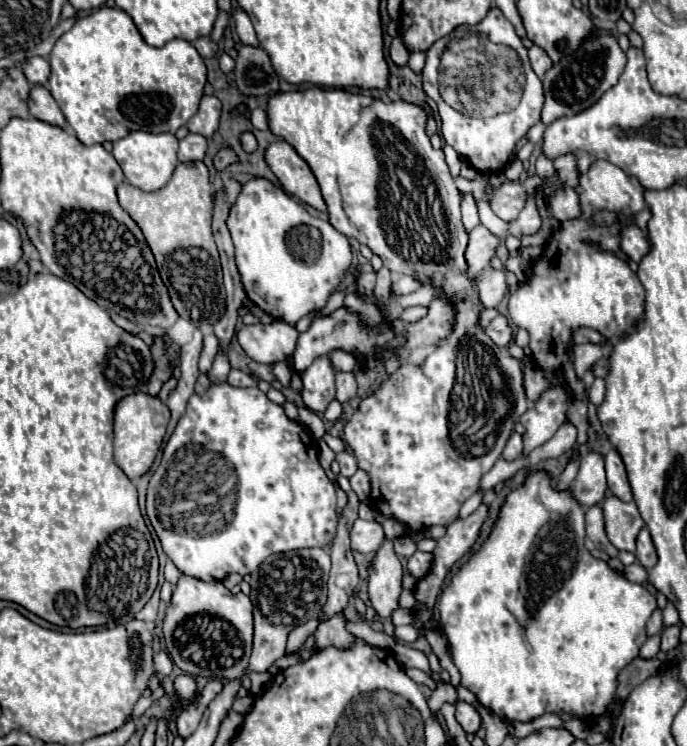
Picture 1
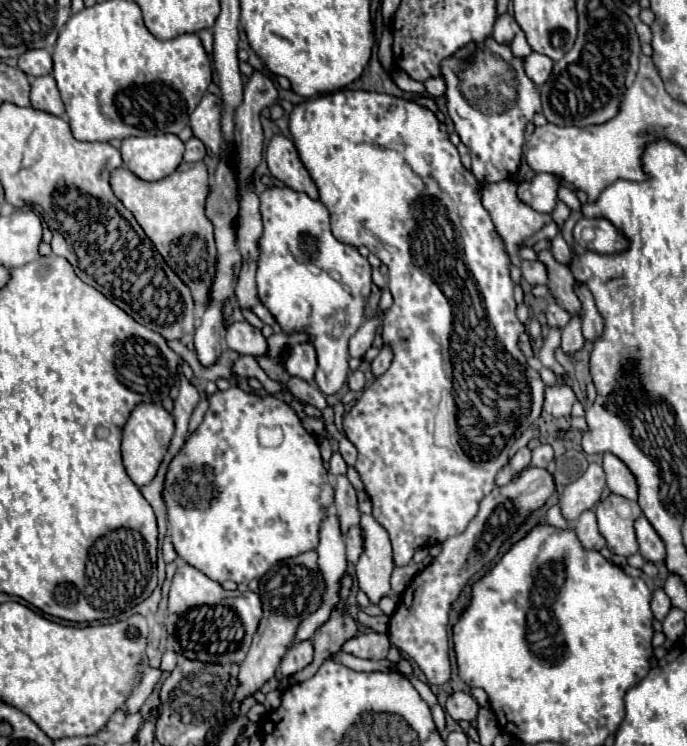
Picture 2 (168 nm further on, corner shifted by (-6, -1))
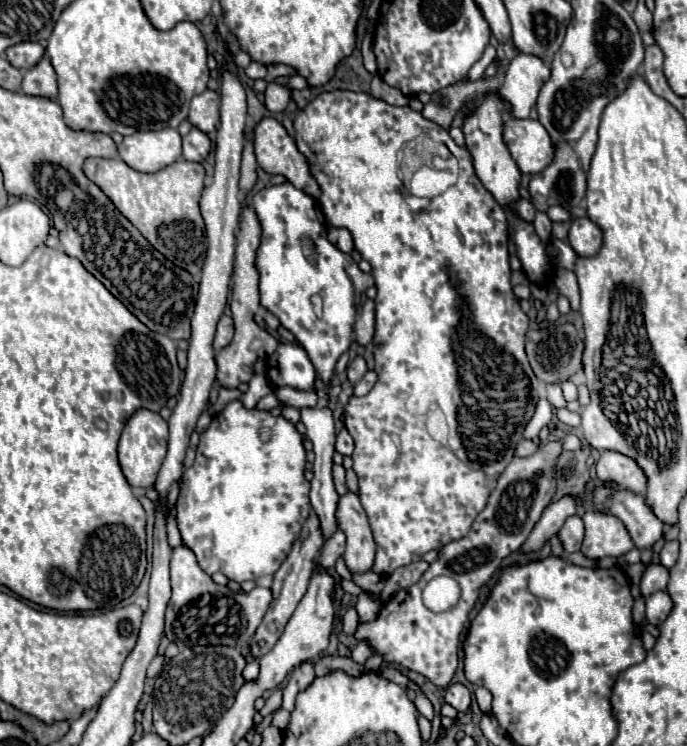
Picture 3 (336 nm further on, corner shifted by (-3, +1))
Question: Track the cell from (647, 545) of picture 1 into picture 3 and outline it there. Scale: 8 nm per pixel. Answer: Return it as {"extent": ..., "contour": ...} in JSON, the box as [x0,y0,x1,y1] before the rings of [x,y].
{"extent":[594,486,664,550],"contour":[[[600,486],[594,490],[594,502],[598,510],[604,510],[604,500],[610,494],[612,504],[608,508],[608,514],[614,514],[624,522],[638,550],[652,548],[652,544],[662,538],[664,524],[650,512],[644,498],[626,490],[610,490],[608,486]]]}

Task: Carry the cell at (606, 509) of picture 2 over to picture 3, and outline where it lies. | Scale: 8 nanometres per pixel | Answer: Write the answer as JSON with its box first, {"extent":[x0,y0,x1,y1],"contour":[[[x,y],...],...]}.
{"extent":[582,510,634,558],"contour":[[[588,510],[584,516],[586,538],[582,542],[582,552],[588,558],[604,558],[604,556],[622,556],[634,548],[626,526],[612,514]]]}

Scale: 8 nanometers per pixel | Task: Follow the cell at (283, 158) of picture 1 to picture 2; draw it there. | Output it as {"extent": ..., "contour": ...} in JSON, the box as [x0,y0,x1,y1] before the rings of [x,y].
{"extent":[265,134,319,200],"contour":[[[275,134],[265,150],[265,160],[271,174],[285,186],[297,192],[305,192],[313,200],[319,200],[317,186],[313,184],[307,168],[301,164],[297,148],[289,138]]]}

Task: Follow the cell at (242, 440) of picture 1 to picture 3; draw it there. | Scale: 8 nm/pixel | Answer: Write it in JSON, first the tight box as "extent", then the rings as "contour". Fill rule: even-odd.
{"extent":[176,400,310,584],"contour":[[[234,400],[212,418],[210,426],[200,434],[194,464],[186,468],[180,478],[176,502],[176,522],[182,544],[196,554],[196,560],[206,574],[222,572],[240,584],[244,580],[258,580],[266,574],[274,574],[280,568],[310,514],[310,482],[304,478],[304,468],[306,450],[302,436],[284,416],[276,418],[270,412],[256,408],[248,410],[240,400]],[[260,426],[274,430],[274,438],[268,444],[262,444],[258,438]]]}

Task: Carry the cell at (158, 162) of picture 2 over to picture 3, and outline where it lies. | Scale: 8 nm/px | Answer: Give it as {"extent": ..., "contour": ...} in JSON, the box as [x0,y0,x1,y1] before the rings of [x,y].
{"extent":[118,128,182,172],"contour":[[[174,128],[136,132],[122,140],[118,156],[138,172],[158,172],[182,156],[182,138]]]}

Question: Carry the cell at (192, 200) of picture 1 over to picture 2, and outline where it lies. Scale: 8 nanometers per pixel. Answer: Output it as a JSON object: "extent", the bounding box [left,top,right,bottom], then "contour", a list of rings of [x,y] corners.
{"extent":[109,162,217,306],"contour":[[[181,162],[173,174],[165,176],[159,182],[145,182],[129,172],[125,166],[121,166],[113,170],[109,184],[113,188],[113,194],[135,216],[135,220],[145,230],[147,238],[155,244],[157,252],[165,258],[169,268],[191,288],[195,302],[207,306],[217,262],[213,226],[205,216],[205,198],[209,194],[207,166],[203,162]]]}

